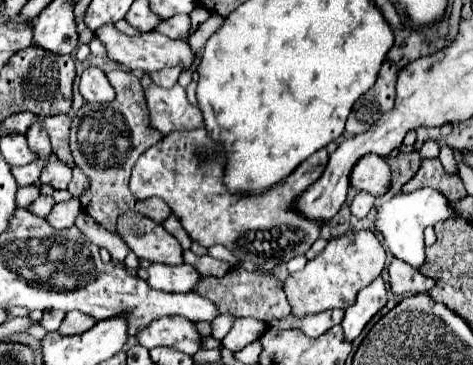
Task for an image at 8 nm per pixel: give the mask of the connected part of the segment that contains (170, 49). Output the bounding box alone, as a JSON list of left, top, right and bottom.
[94,24,194,72]

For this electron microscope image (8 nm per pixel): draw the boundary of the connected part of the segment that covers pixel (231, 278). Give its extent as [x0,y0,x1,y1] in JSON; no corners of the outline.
[192,266,290,322]

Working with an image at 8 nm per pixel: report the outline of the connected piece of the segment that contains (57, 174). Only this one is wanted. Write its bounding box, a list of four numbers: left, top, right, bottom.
[40,152,72,190]

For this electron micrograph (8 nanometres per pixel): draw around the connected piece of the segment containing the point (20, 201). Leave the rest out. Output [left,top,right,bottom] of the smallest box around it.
[16,185,40,208]

